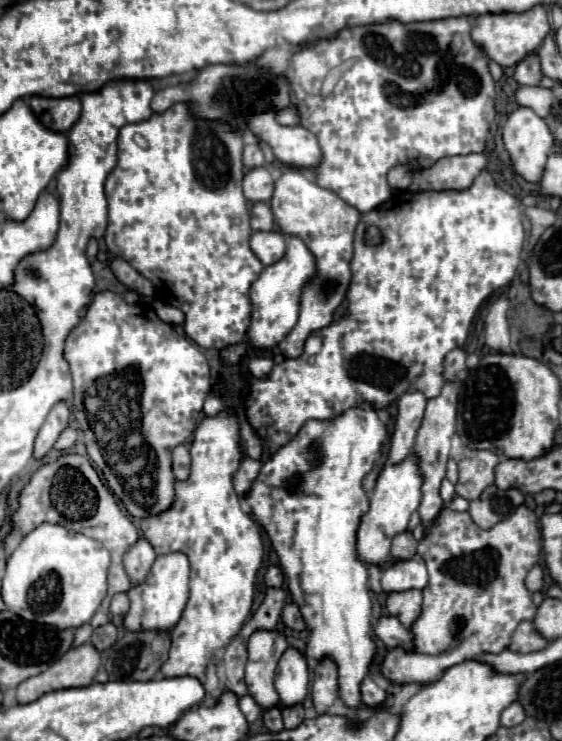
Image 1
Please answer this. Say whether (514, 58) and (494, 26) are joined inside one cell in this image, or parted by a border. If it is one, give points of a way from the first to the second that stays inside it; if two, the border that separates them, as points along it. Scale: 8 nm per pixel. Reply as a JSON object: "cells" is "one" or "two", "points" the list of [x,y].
{"cells":"one","points":[[521,34]]}

